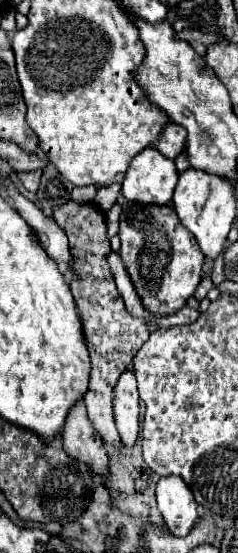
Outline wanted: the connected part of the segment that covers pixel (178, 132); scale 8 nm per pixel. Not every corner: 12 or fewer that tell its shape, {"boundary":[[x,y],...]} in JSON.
{"boundary":[[171,120],[157,138],[157,150],[175,158],[185,146],[185,128]]}

